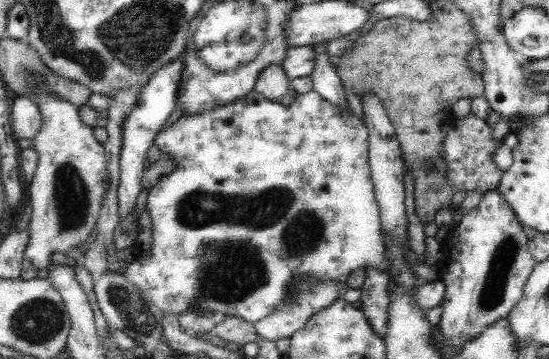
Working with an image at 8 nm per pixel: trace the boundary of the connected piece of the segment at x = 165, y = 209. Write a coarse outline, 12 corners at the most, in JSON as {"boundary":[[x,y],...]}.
{"boundary":[[250,92],[154,138],[164,312],[390,274],[369,132]]}

